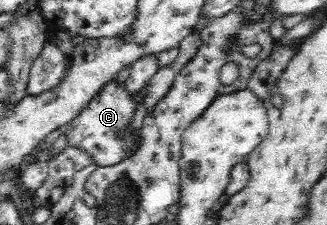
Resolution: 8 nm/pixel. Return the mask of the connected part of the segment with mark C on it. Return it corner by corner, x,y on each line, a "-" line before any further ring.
113,78
103,89
88,102
88,106
67,125
59,128
67,136
67,147
77,147
88,151
95,165
112,166
121,159
128,158
134,150
138,135
130,133
130,122
135,115
136,102
124,88
123,82

